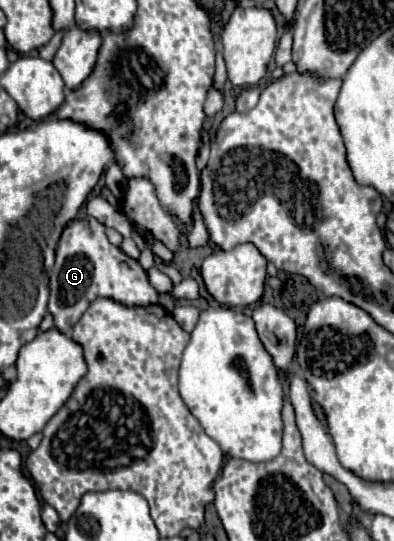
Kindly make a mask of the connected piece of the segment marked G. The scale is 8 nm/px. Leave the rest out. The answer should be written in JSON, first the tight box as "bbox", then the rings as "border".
{"bbox":[48,221,160,333],"border":[[[72,221],[64,229],[56,249],[56,265],[50,275],[50,301],[48,313],[54,317],[54,327],[60,333],[70,333],[78,319],[84,315],[88,305],[98,297],[110,297],[124,305],[154,305],[160,293],[150,285],[146,271],[136,261],[136,269],[130,259],[118,247],[114,247],[104,233],[104,225],[92,221]]]}

